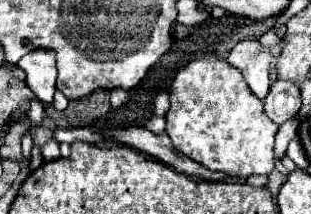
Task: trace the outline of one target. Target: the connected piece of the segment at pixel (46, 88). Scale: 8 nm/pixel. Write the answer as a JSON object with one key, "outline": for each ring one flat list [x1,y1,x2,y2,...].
{"outline":[[48,48,28,52,16,64,26,72,26,84,38,100,50,104,56,92,56,54]]}

